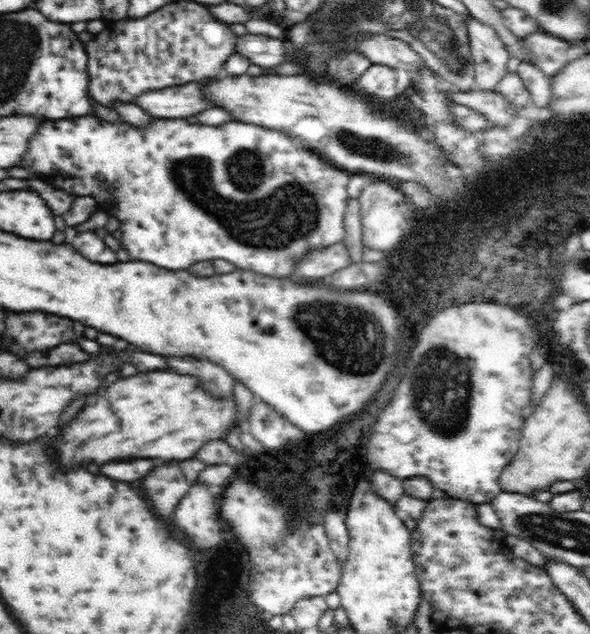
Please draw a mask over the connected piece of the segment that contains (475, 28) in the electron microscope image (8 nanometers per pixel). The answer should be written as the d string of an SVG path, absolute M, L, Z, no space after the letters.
M473 16L464 17L469 49L474 65L475 90L493 91L505 74L511 56L499 34L493 28Z

